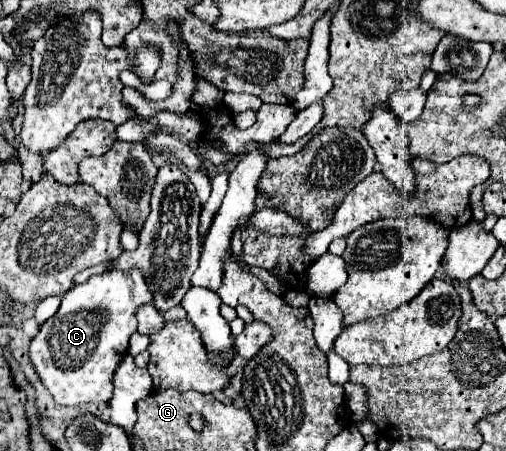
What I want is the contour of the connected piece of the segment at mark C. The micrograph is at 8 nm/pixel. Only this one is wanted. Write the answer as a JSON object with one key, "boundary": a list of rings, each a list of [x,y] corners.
{"boundary":[[[138,269],[94,275],[62,297],[60,309],[40,327],[28,349],[30,363],[56,403],[106,403],[112,397],[114,369],[126,357],[128,339],[136,331],[136,307],[150,301],[152,295]]]}

